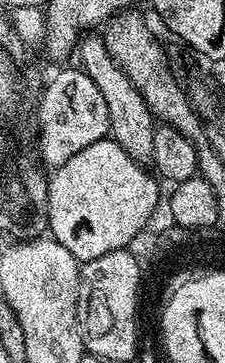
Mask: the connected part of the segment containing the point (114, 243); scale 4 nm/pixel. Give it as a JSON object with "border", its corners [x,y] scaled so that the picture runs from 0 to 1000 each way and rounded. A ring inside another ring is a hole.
{"border":[[[458,377],[369,408],[369,419],[333,419],[298,452],[231,471],[213,642],[360,727],[422,716],[422,705],[476,705],[476,694],[560,686],[573,664],[684,609],[680,587],[716,545],[693,499],[702,493],[547,419],[498,377]]]}

